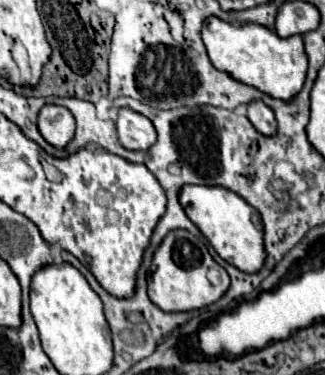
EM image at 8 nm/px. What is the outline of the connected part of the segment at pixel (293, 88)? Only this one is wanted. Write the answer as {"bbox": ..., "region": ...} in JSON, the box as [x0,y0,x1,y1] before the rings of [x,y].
{"bbox":[202,17,308,103],"region":[[[208,17],[204,21],[202,39],[212,65],[228,73],[232,79],[248,87],[256,87],[272,99],[280,99],[286,103],[300,93],[308,67],[304,41],[300,35],[282,39],[262,25],[228,25],[216,17]]]}

